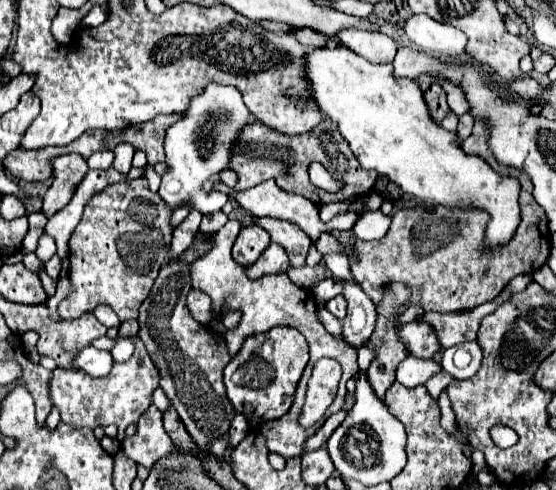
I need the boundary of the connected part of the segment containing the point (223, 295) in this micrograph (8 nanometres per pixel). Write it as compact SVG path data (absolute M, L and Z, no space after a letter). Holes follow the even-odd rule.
M229 220L225 224L225 228L221 228L217 232L217 242L215 242L213 250L209 254L205 254L203 258L199 258L199 262L195 262L193 268L191 268L193 286L211 296L211 310L213 310L215 318L221 318L227 312L235 312L235 310L241 312L241 322L237 326L237 336L241 338L241 343L227 343L229 353L232 357L240 350L243 340L251 336L251 334L265 332L265 330L269 330L273 326L291 326L291 328L297 328L307 338L307 344L309 344L311 360L309 360L309 364L307 364L307 368L305 368L305 372L301 376L303 386L307 386L309 374L311 374L313 364L317 360L321 360L323 356L339 360L339 364L343 366L343 378L341 378L341 384L339 384L337 398L333 400L331 408L327 410L327 414L323 418L323 420L327 420L331 414L335 414L335 412L341 410L341 406L345 402L345 394L347 394L347 386L345 384L347 384L349 378L353 378L359 372L357 352L355 352L355 348L343 346L317 320L317 304L315 304L315 298L313 298L311 290L303 290L303 288L295 286L287 278L287 274L277 274L277 276L267 274L267 276L257 278L257 280L245 276L245 268L239 266L239 264L235 264L235 260L231 258L231 248L233 248L233 242L235 242L241 226L243 224L239 220ZM221 300L223 300L223 314L221 314Z

